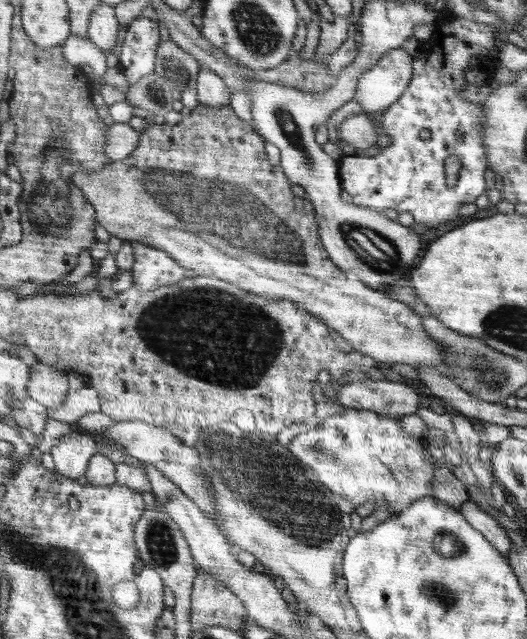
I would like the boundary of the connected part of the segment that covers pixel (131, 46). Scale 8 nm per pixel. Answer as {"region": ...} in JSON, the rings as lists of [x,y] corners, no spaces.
{"region":[[[139,16],[123,31],[118,67],[130,85],[155,71],[155,52],[159,37],[159,21]]]}

